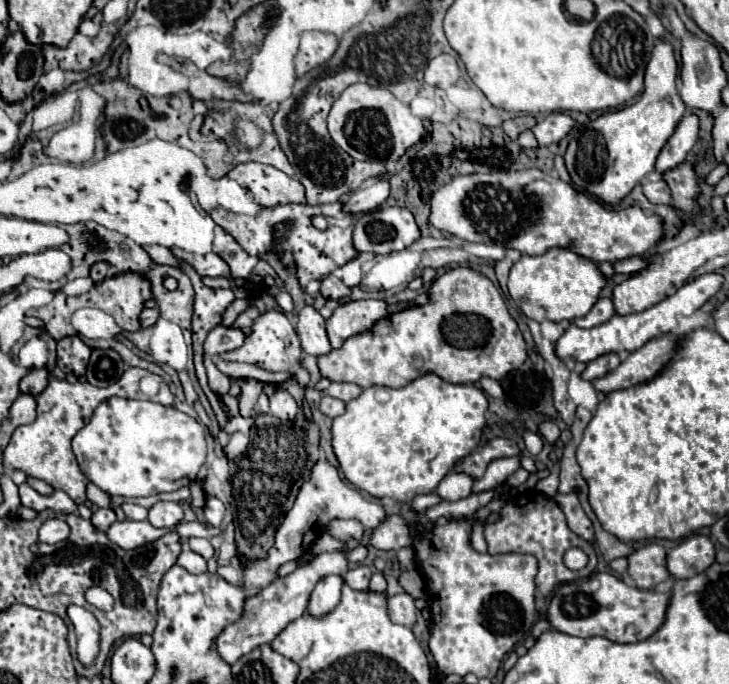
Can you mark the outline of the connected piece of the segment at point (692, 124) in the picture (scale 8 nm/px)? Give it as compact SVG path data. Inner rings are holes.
M686 114L678 122L672 138L666 142L666 146L658 154L654 170L658 174L664 174L664 172L680 166L686 160L688 152L694 148L696 140L698 140L698 118L694 114Z

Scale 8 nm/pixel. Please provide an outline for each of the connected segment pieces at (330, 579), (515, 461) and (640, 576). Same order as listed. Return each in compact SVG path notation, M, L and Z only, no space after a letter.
M326 576L326 578L322 578L316 584L316 588L312 590L312 594L310 594L306 612L310 616L314 616L314 618L322 618L328 612L332 612L338 606L338 602L340 602L342 584L344 584L344 580L340 576Z
M510 456L510 458L498 458L494 462L490 462L490 466L486 468L486 474L476 480L476 492L486 490L482 486L496 486L498 482L506 482L510 474L514 474L520 468L520 456Z
M646 544L628 556L628 574L638 588L654 588L670 578L666 570L666 550L658 544Z

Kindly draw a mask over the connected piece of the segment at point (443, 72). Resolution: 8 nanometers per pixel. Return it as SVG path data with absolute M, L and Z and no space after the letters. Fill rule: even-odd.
M440 54L436 58L432 58L428 62L428 68L426 68L426 74L424 74L424 80L430 84L430 86L436 86L436 88L450 88L458 82L460 78L460 70L458 70L458 64L456 64L456 58L450 56L450 54Z

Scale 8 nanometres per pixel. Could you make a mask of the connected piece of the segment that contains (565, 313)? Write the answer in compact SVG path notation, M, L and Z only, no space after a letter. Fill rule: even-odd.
M550 248L540 256L524 254L512 268L508 278L508 290L518 308L532 320L562 322L574 320L590 312L596 304L600 290L606 286L606 276L600 272L598 264L582 258L570 248Z

